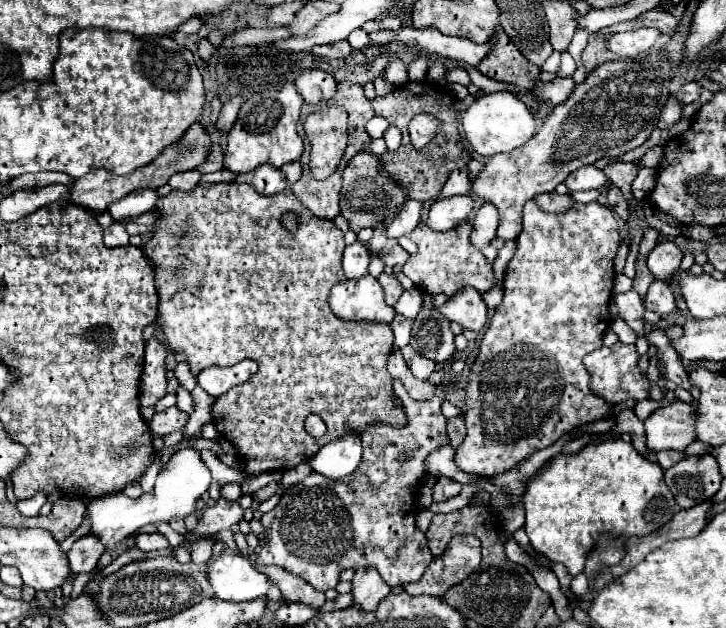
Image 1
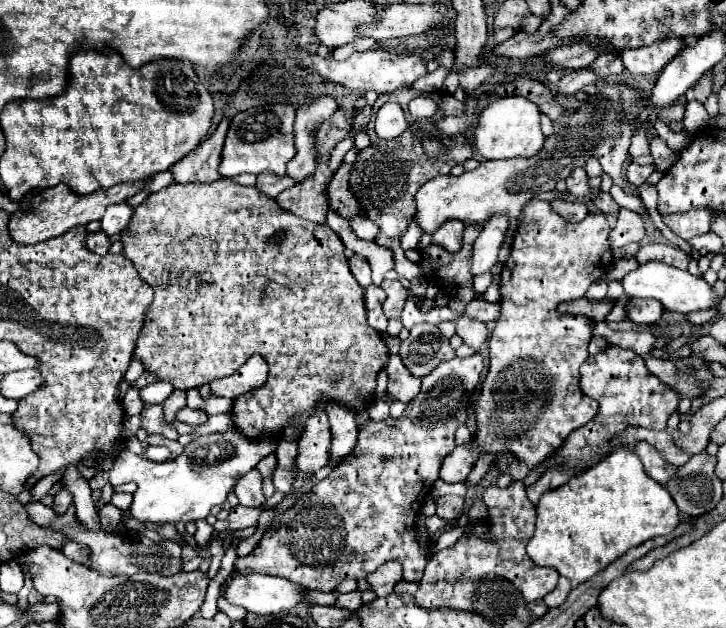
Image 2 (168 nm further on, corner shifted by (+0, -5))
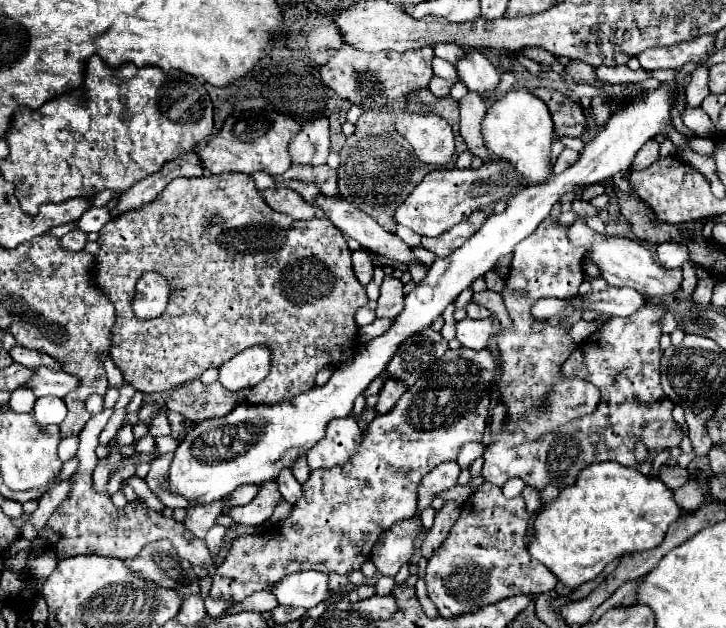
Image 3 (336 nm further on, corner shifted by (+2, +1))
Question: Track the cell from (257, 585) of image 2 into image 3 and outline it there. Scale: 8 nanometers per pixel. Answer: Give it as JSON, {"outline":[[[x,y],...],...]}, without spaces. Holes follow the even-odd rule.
{"outline":[[[297,572],[279,580],[269,590],[283,606],[313,608],[327,598],[327,576],[321,572]]]}

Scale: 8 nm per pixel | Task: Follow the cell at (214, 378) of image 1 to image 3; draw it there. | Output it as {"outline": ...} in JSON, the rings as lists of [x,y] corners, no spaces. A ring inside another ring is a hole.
{"outline":[[[255,346],[233,356],[219,368],[219,382],[227,390],[245,390],[259,384],[269,374],[269,350]]]}

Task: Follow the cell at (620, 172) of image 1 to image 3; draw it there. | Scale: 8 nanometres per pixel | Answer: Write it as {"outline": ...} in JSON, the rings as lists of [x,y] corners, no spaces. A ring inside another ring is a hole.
{"outline":[[[649,140],[635,156],[631,170],[647,170],[655,160],[659,158],[659,144],[655,140]]]}

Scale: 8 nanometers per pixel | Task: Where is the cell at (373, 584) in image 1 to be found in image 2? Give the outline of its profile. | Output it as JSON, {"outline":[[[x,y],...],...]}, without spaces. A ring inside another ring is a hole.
{"outline":[[[389,560],[389,562],[381,564],[373,574],[367,576],[371,590],[377,596],[389,596],[399,580],[403,580],[403,570],[401,570],[399,560]]]}

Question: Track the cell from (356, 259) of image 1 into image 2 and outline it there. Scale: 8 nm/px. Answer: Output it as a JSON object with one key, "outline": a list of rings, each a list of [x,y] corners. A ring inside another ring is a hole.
{"outline":[[[355,254],[353,258],[349,258],[349,266],[351,266],[351,272],[353,272],[355,280],[357,280],[363,288],[367,288],[367,286],[371,284],[371,268],[369,268],[369,262],[367,262],[363,256]]]}

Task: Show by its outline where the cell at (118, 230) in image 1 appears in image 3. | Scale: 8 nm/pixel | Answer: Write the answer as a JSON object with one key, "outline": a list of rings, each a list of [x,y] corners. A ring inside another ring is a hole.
{"outline":[[[79,228],[71,230],[67,236],[61,238],[61,246],[69,248],[69,250],[83,250],[85,244],[87,244],[87,232],[83,232]]]}

